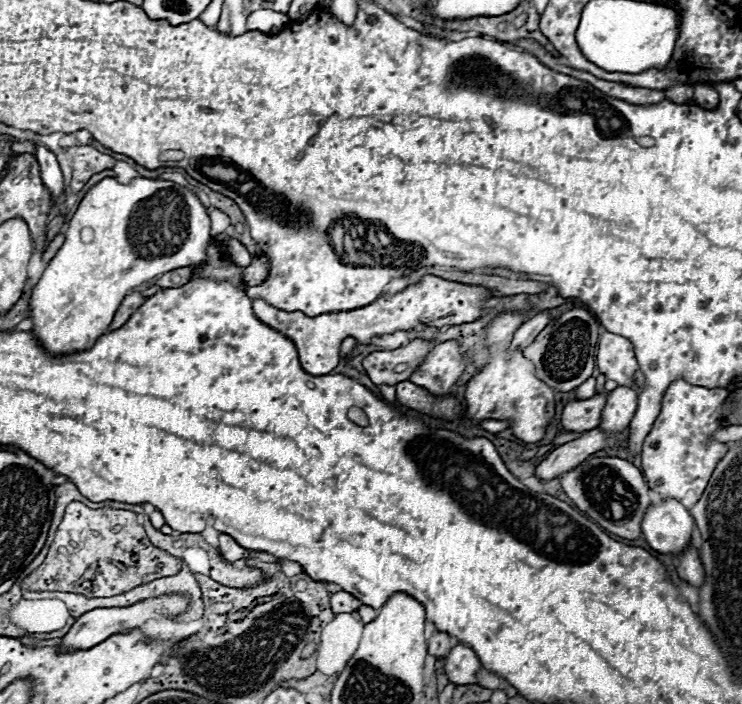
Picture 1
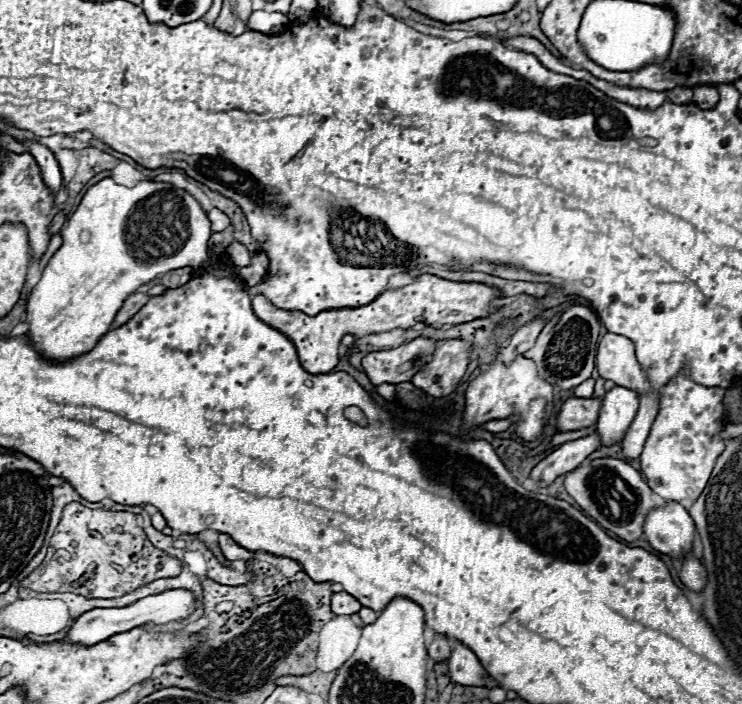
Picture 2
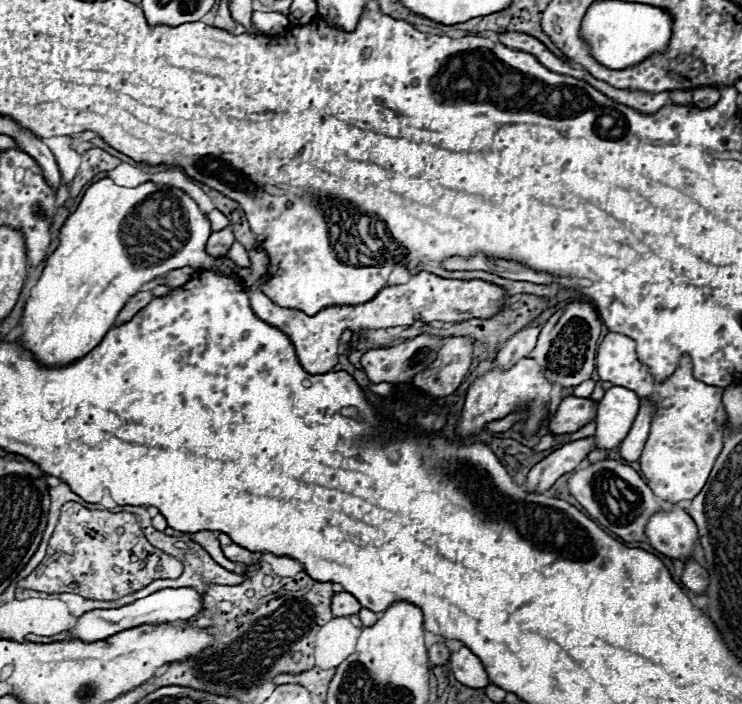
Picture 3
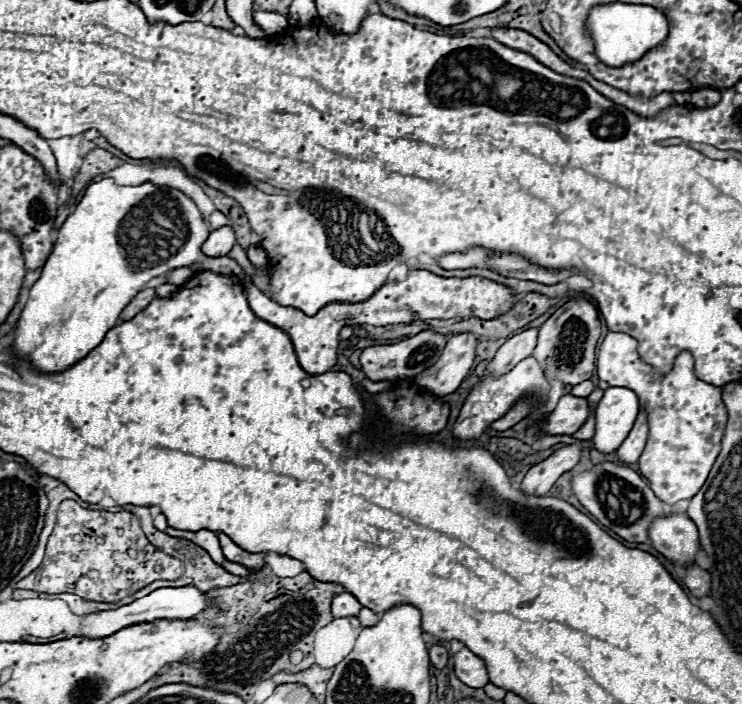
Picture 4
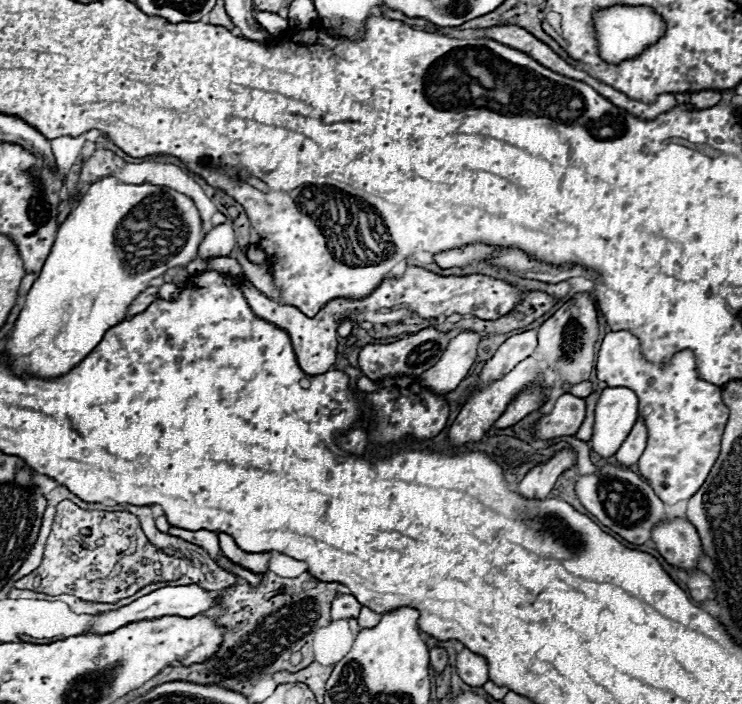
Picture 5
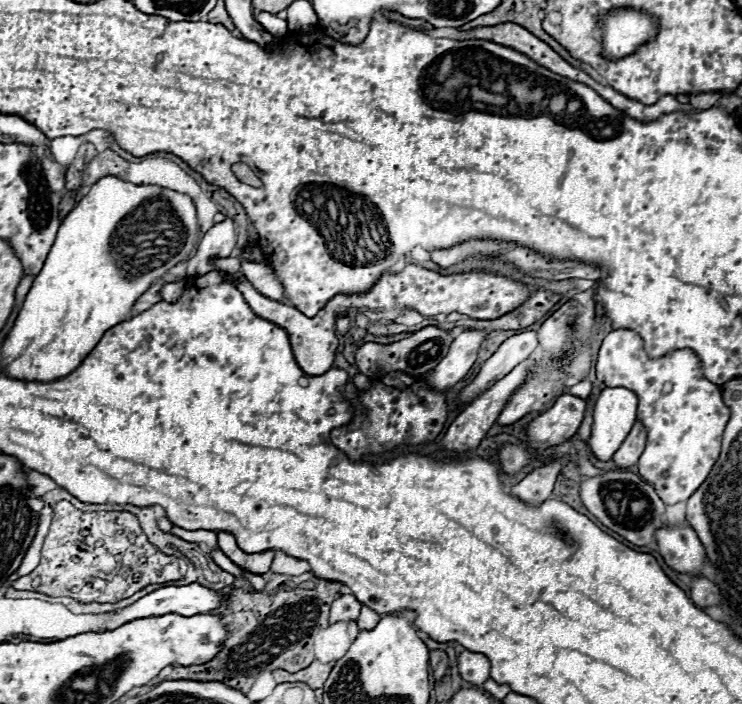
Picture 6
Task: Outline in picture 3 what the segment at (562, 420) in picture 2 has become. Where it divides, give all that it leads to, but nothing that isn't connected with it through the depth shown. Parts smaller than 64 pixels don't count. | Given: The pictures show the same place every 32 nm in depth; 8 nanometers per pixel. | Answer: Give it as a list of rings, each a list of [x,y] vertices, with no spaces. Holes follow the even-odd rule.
[[[568,396],[562,400],[554,418],[550,420],[550,430],[552,430],[552,434],[576,432],[582,426],[590,424],[596,418],[596,412],[598,412],[598,402],[594,402],[590,398]]]

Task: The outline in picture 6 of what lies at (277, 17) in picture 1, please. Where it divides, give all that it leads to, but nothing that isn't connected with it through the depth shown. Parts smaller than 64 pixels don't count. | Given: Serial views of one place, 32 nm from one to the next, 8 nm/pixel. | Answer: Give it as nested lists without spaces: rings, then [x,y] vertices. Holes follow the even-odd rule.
[[[258,12],[258,14],[256,14],[256,20],[264,26],[266,32],[272,32],[272,36],[284,36],[284,34],[288,32],[286,20],[278,18],[276,14],[270,14],[270,12]]]

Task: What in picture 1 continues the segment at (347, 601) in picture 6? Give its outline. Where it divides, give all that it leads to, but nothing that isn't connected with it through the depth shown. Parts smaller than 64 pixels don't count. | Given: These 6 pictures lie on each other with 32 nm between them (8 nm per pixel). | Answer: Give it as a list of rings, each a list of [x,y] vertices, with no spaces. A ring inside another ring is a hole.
[[[344,590],[334,592],[330,596],[330,604],[332,604],[332,612],[334,614],[336,612],[354,612],[354,610],[358,610],[362,606],[360,600],[356,600],[350,592],[344,592]]]

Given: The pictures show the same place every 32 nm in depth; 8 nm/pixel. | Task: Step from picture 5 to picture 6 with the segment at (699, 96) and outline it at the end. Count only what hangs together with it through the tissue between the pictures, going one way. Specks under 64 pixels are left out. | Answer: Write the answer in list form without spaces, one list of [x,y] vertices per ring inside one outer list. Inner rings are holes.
[[[718,92],[692,94],[692,96],[690,96],[690,106],[696,108],[696,110],[708,110],[708,108],[712,108],[720,98],[722,98],[722,94],[718,94]]]

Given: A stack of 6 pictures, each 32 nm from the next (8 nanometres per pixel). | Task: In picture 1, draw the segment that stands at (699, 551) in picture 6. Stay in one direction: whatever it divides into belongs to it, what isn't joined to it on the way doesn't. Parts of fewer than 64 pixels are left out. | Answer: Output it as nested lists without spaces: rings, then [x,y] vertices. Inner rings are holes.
[[[664,498],[660,504],[650,504],[642,518],[642,534],[652,550],[662,554],[682,552],[694,528],[690,512],[674,498]]]

